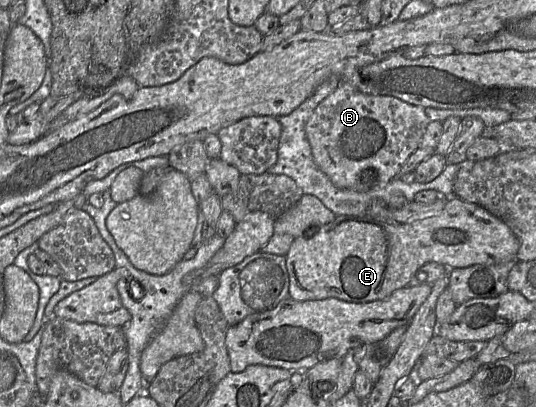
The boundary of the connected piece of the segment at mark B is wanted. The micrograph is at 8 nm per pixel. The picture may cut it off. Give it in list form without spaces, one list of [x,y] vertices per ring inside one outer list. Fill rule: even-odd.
[[[342,81],[315,107],[305,123],[305,135],[313,160],[336,187],[365,192],[385,187],[399,172],[407,158],[419,147],[430,121],[422,106],[393,96],[364,94],[349,82]]]

